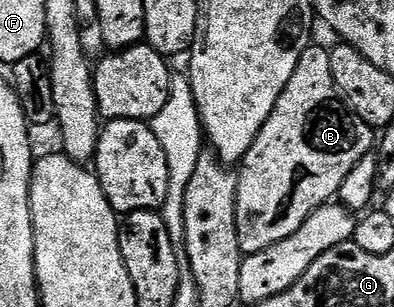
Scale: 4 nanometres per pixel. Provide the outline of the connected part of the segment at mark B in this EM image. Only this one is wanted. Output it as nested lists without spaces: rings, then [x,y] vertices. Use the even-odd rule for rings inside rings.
[[[310,46],[298,58],[298,66],[286,82],[286,90],[278,98],[270,118],[262,126],[254,146],[244,155],[236,178],[236,229],[240,239],[240,251],[261,252],[282,238],[290,238],[314,210],[329,203],[339,193],[342,182],[359,160],[374,148],[374,130],[353,114],[334,86],[334,74],[330,74],[330,51],[327,47]]]

